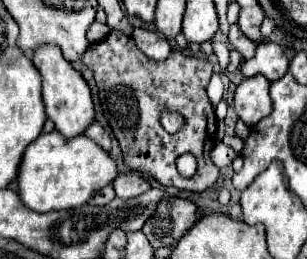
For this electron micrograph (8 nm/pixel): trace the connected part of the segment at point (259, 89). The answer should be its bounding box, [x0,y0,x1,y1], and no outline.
[234,75,272,127]

